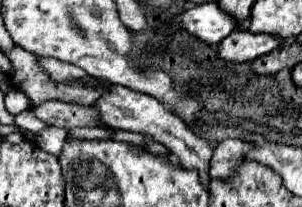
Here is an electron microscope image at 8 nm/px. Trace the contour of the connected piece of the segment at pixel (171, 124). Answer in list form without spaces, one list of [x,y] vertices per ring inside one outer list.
[[[109,83],[105,87],[105,91],[101,93],[101,97],[95,101],[95,107],[101,115],[101,121],[109,127],[153,135],[155,141],[163,143],[167,149],[171,149],[181,159],[185,169],[195,169],[201,177],[201,183],[207,187],[207,183],[211,181],[211,177],[209,177],[209,163],[213,157],[211,145],[207,141],[199,139],[179,117],[175,117],[171,111],[167,111],[157,99],[153,99],[141,91],[133,91],[129,87]]]

